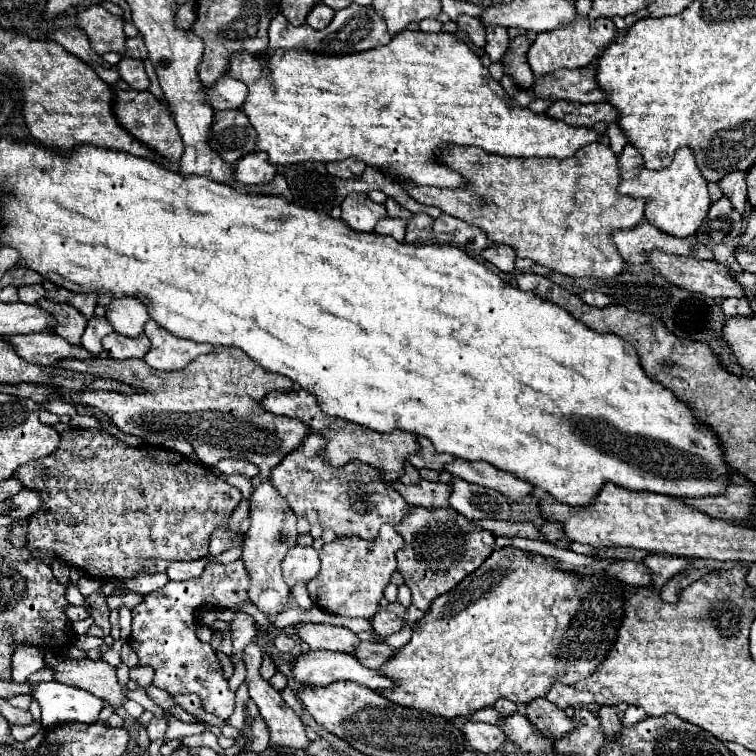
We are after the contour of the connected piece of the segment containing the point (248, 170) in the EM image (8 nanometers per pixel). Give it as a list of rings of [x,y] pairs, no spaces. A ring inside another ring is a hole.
[[[250,153],[238,159],[234,165],[234,179],[242,185],[270,183],[274,175],[276,169],[266,161],[266,153]]]

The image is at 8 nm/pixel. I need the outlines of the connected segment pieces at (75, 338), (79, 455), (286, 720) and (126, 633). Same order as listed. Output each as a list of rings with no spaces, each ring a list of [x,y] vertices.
[[[38,299],[36,305],[46,309],[48,313],[54,313],[54,317],[58,317],[58,325],[54,327],[56,335],[64,337],[70,345],[80,345],[80,337],[86,329],[86,319],[80,311],[76,311],[72,305],[52,303],[48,299]]]
[[[68,429],[68,431],[60,433],[60,443],[58,443],[58,447],[56,447],[56,451],[52,455],[22,465],[12,477],[18,477],[24,487],[38,491],[40,497],[42,497],[42,505],[40,505],[38,513],[28,517],[26,549],[30,549],[30,551],[34,551],[34,549],[50,549],[50,551],[56,553],[56,557],[60,557],[68,565],[72,565],[72,567],[80,569],[84,575],[88,575],[92,579],[100,579],[100,581],[132,579],[138,573],[160,573],[160,571],[166,571],[170,567],[170,563],[174,563],[174,561],[206,559],[208,557],[208,543],[210,543],[212,533],[216,531],[218,525],[226,525],[228,523],[228,517],[232,515],[232,511],[242,501],[242,493],[238,493],[238,489],[228,485],[222,477],[218,477],[210,467],[204,467],[202,463],[190,461],[188,457],[184,457],[180,453],[174,453],[170,449],[160,449],[160,447],[152,447],[152,445],[130,447],[124,441],[120,441],[114,435],[110,435],[106,429]]]
[[[250,643],[243,650],[243,661],[246,663],[246,679],[248,679],[248,687],[250,687],[250,697],[256,701],[262,719],[266,721],[268,729],[270,729],[270,745],[278,745],[278,747],[292,747],[292,749],[306,749],[308,747],[308,737],[304,733],[304,725],[298,719],[298,715],[286,705],[286,701],[282,699],[282,695],[270,687],[268,681],[264,681],[260,677],[260,663],[262,663],[262,649],[256,643]]]
[[[122,605],[122,607],[118,609],[118,615],[120,615],[122,639],[128,639],[128,637],[130,637],[130,617],[132,617],[132,613],[130,613],[130,609],[128,609],[126,605]]]

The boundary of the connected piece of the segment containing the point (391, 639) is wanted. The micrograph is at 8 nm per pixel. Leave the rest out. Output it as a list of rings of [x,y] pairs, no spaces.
[[[406,620],[404,622],[405,625],[399,632],[383,639],[386,644],[390,645],[395,650],[400,649],[401,647],[406,645],[406,643],[410,641],[412,636],[411,627],[407,624]]]

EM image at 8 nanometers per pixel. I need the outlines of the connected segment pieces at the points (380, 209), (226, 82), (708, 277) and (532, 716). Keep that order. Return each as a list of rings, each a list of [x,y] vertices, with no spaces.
[[[350,193],[342,201],[342,221],[354,231],[374,231],[376,223],[386,215],[386,207],[372,203],[366,193]]]
[[[222,77],[222,81],[218,81],[218,85],[214,85],[214,89],[206,89],[206,103],[210,103],[212,109],[220,111],[220,109],[240,109],[240,105],[244,103],[246,95],[248,95],[248,87],[232,77]]]
[[[654,249],[652,253],[648,253],[648,263],[652,265],[652,269],[664,277],[668,283],[680,287],[680,289],[686,289],[686,291],[696,291],[696,293],[702,293],[706,297],[720,297],[720,299],[726,299],[726,297],[744,297],[744,291],[742,287],[738,285],[738,281],[728,275],[728,269],[726,265],[718,263],[718,261],[700,261],[700,259],[694,259],[694,257],[678,257],[678,255],[668,255],[668,253],[662,253],[658,249]]]
[[[544,697],[528,703],[526,711],[528,711],[528,719],[540,729],[540,733],[546,733],[554,741],[574,731],[574,721]]]

